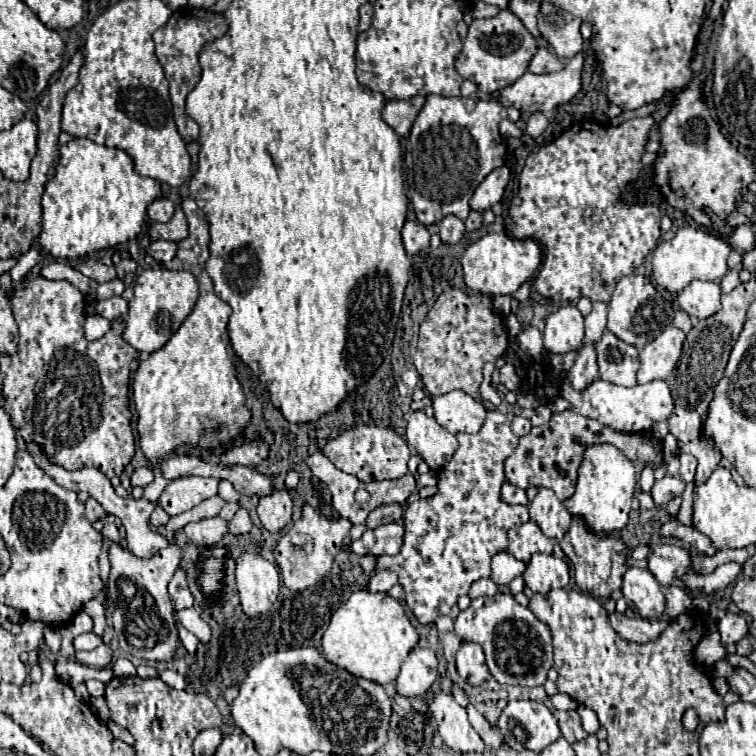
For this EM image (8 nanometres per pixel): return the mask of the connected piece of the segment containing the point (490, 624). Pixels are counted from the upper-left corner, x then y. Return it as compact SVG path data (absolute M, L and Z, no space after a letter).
M509 593L473 599L471 605L455 619L455 633L461 641L475 641L483 647L491 675L503 685L543 685L547 671L553 667L549 627L527 607L521 607Z

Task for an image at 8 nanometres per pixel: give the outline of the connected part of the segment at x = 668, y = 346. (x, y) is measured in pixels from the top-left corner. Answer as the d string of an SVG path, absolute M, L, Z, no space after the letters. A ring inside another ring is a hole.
M667 325L651 343L647 343L639 355L641 371L637 373L639 383L665 379L675 369L685 333L673 325Z

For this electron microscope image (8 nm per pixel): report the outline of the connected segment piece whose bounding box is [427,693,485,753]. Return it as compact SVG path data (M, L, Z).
M435 693L433 699L427 701L429 713L437 721L439 735L447 747L453 751L479 751L483 753L485 743L473 731L471 723L467 721L467 711L461 707L453 695Z

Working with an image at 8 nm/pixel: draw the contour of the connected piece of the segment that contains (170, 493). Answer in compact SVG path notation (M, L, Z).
M179 477L173 479L159 497L159 505L171 517L181 515L201 501L217 495L219 479L205 479L205 477Z

